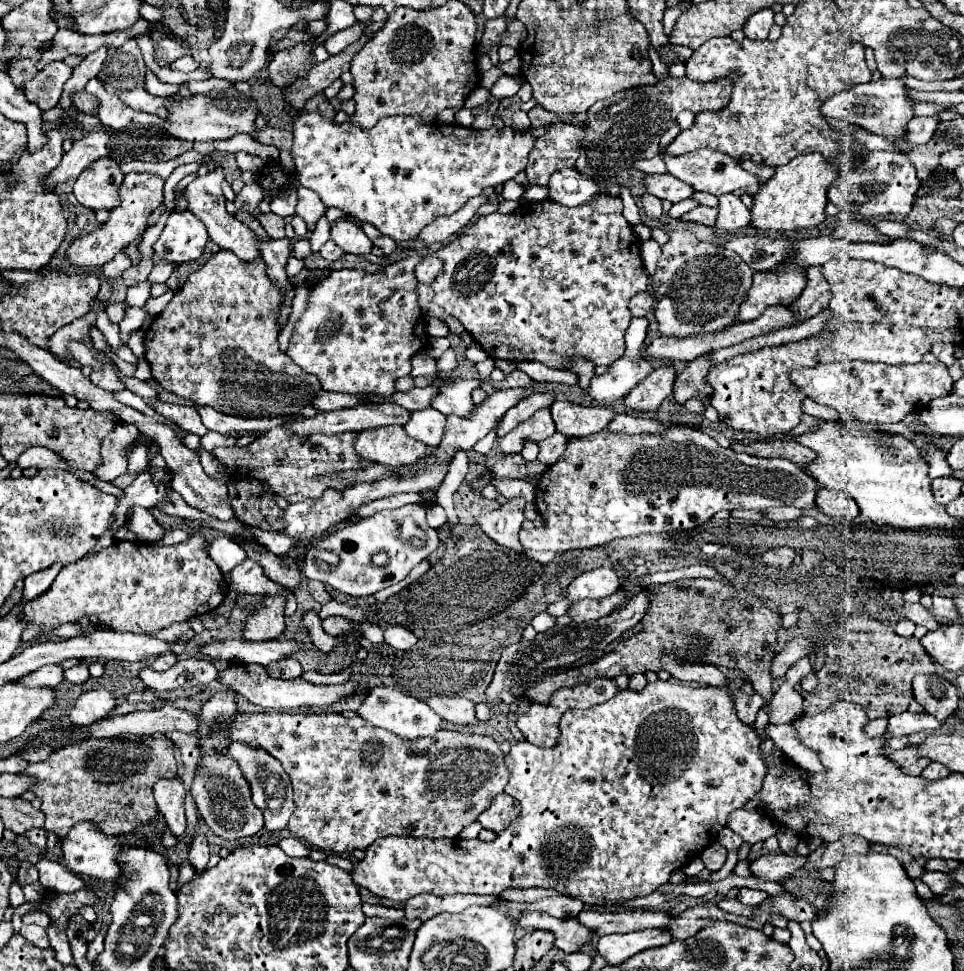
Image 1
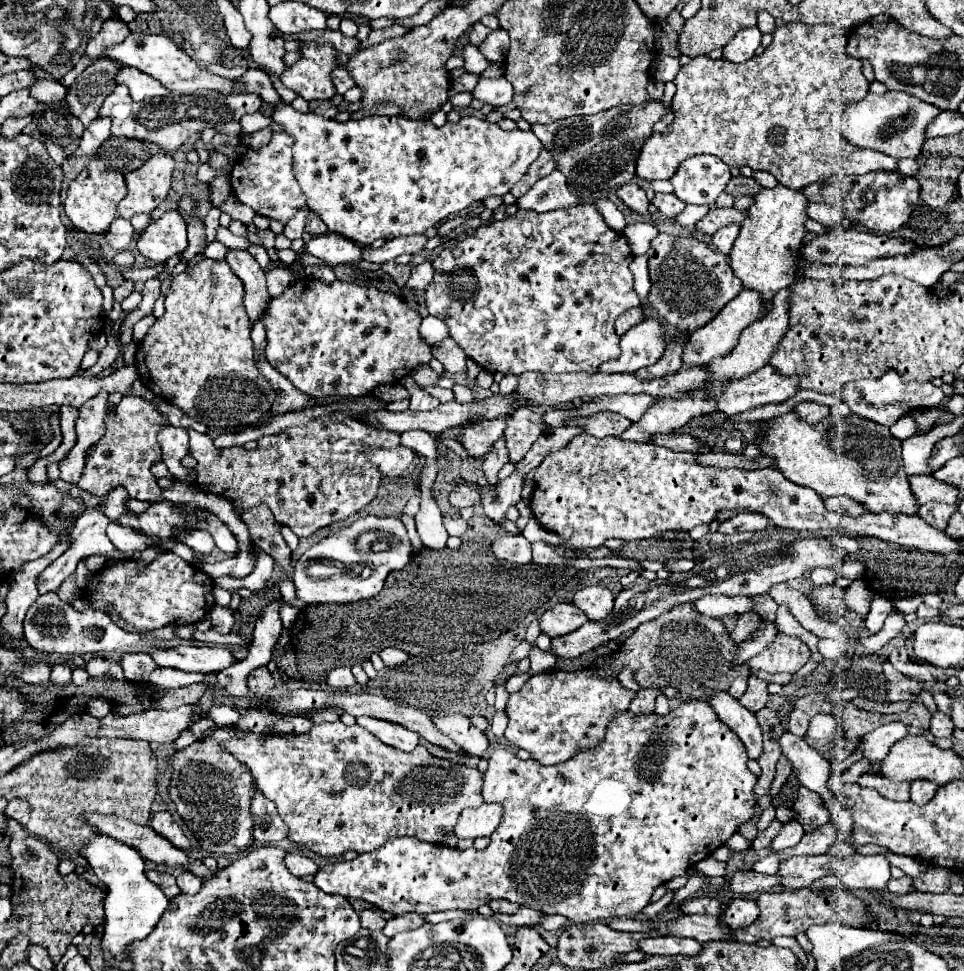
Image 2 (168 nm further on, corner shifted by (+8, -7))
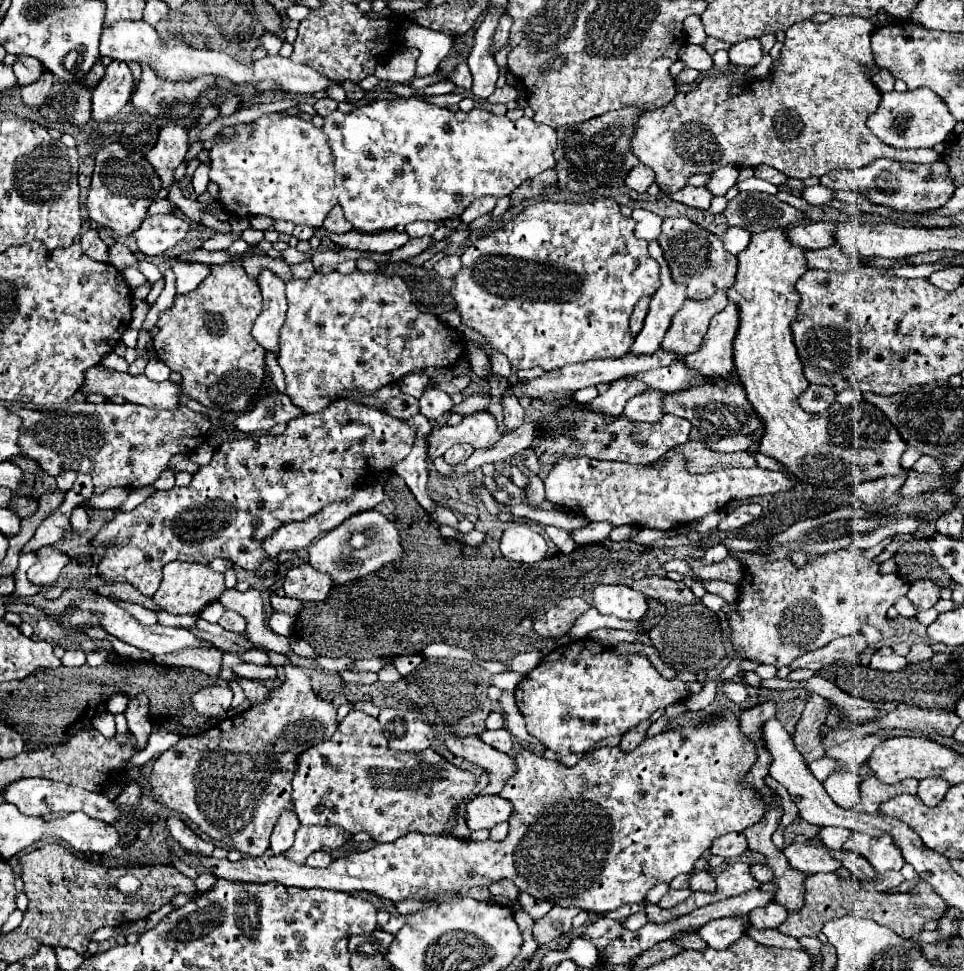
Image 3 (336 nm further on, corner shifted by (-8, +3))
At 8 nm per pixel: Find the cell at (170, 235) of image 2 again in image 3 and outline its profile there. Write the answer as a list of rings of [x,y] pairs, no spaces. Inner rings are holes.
[[[178,214],[148,216],[140,230],[134,232],[138,250],[146,256],[160,256],[174,248],[188,232],[190,224]]]

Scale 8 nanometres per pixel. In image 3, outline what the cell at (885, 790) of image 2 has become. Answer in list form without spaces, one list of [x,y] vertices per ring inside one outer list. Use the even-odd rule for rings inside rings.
[[[870,776],[860,784],[860,800],[854,806],[854,810],[872,814],[872,812],[878,812],[878,806],[884,804],[886,800],[890,800],[898,794],[916,794],[916,790],[918,790],[918,780],[912,780],[912,778],[892,784],[892,786],[884,786],[880,782],[876,782],[876,778]]]

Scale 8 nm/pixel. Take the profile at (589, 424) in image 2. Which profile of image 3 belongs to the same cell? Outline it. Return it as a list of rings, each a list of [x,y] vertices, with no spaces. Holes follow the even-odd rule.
[[[650,388],[650,390],[630,398],[624,414],[628,418],[640,420],[640,422],[658,422],[664,416],[662,400],[664,400],[664,392]]]

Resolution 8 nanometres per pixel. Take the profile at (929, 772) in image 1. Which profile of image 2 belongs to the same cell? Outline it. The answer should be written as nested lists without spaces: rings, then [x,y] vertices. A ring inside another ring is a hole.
[[[914,780],[910,790],[910,800],[916,804],[926,804],[928,800],[932,800],[936,790],[938,790],[938,784],[932,780]]]

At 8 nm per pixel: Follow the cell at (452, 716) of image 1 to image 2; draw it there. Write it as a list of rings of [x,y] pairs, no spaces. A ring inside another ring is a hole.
[[[446,714],[446,716],[432,716],[434,726],[448,736],[454,744],[458,744],[464,752],[484,756],[488,750],[488,738],[480,732],[468,716],[462,714]]]

